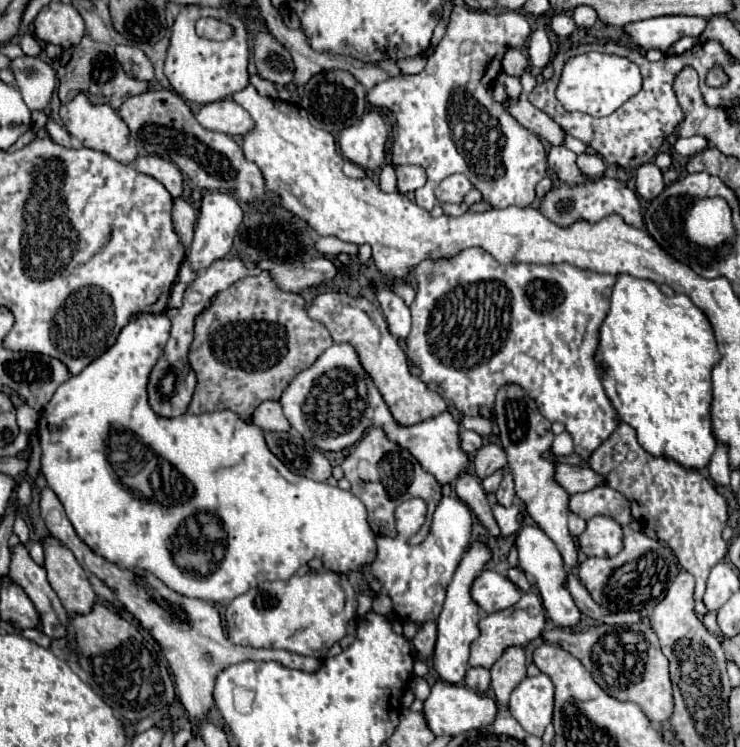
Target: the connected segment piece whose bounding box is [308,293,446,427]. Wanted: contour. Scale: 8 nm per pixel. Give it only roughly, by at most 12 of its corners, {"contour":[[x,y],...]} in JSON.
{"contour":[[324,293],[308,315],[350,343],[394,421],[418,425],[446,401],[412,377],[400,341],[364,297]]}

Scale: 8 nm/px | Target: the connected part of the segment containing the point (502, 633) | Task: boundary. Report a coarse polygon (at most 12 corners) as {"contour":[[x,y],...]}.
{"contour":[[540,597],[484,615],[470,665],[490,669],[506,647],[542,635]]}

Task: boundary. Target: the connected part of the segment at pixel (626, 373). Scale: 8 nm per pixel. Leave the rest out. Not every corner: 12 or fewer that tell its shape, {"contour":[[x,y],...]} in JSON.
{"contour":[[618,275],[594,355],[638,443],[708,465],[706,315]]}

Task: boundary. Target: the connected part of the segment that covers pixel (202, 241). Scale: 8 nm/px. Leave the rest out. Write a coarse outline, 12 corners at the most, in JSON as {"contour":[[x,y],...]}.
{"contour":[[234,191],[202,197],[190,261],[226,257],[244,211]]}

